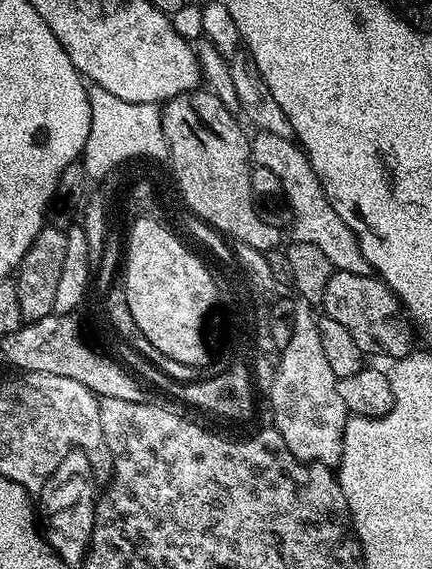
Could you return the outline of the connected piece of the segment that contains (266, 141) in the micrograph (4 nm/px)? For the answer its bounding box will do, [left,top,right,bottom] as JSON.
[250,131,371,275]

